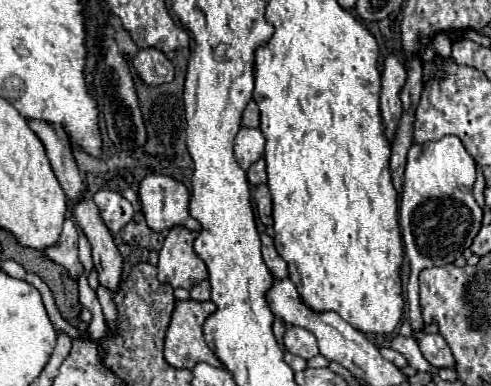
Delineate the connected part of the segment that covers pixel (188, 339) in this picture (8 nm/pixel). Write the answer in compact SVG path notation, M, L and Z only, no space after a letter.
M176 300L172 320L170 320L170 326L168 326L166 338L164 338L164 358L170 366L188 368L188 370L192 370L198 362L206 362L214 368L222 366L220 360L214 356L214 352L206 346L204 336L202 336L202 324L214 310L216 310L216 304L210 300L208 302L196 302L196 300L180 302L180 300Z

